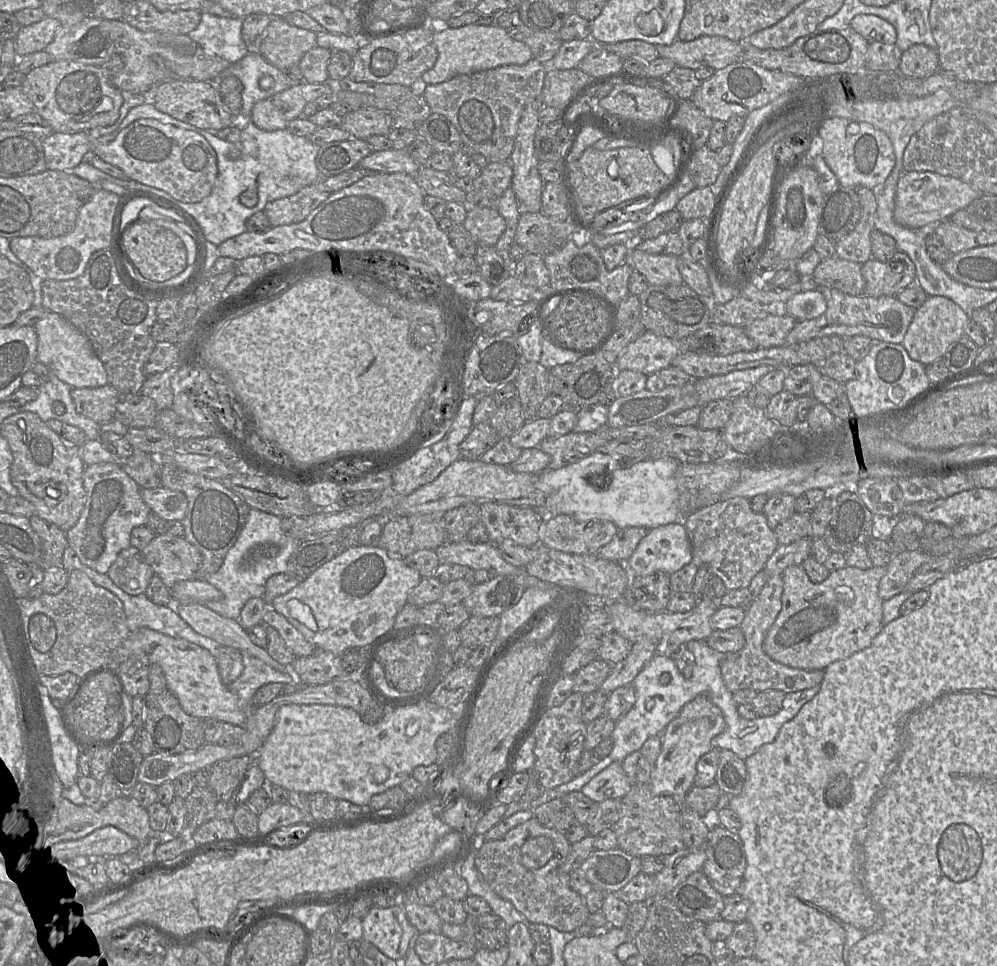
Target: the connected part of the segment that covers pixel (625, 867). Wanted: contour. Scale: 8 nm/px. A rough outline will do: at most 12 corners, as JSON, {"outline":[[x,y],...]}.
{"outline":[[619,847],[594,850],[580,869],[606,893],[642,872],[641,858]]}

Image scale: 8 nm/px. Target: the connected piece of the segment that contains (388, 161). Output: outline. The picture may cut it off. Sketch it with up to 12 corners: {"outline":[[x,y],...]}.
{"outline":[[406,149],[372,152],[358,167],[414,176],[421,168]]}

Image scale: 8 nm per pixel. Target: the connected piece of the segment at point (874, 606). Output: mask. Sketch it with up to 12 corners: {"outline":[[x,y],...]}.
{"outline":[[885,566],[782,574],[765,653],[812,671],[883,628]]}

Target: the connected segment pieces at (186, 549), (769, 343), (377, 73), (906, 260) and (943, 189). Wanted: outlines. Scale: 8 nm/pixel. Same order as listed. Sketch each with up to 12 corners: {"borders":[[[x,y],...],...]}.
{"borders":[[[156,535],[142,552],[169,589],[195,578],[201,553],[184,536]],[[767,315],[744,326],[758,347],[784,346],[797,320]],[[429,25],[370,42],[354,82],[420,86],[438,51]],[[899,250],[862,264],[864,294],[895,296],[916,283],[915,265]],[[903,172],[893,217],[933,228],[979,195],[951,176]]]}

